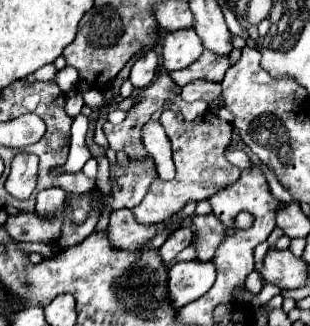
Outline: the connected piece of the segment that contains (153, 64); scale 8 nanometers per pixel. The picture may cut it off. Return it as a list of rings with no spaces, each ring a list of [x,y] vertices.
[[[148,51],[140,57],[140,61],[136,61],[130,69],[130,81],[134,87],[144,89],[152,83],[154,75],[156,75],[156,67],[158,67],[158,53],[156,51]]]

